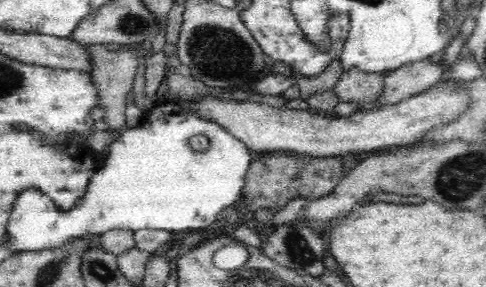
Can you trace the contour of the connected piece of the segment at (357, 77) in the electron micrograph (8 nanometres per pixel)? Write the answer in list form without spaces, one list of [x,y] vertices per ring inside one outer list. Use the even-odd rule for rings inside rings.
[[[355,66],[347,72],[343,71],[333,91],[339,103],[354,102],[363,109],[363,106],[375,102],[381,96],[384,78],[383,73],[363,72]]]

